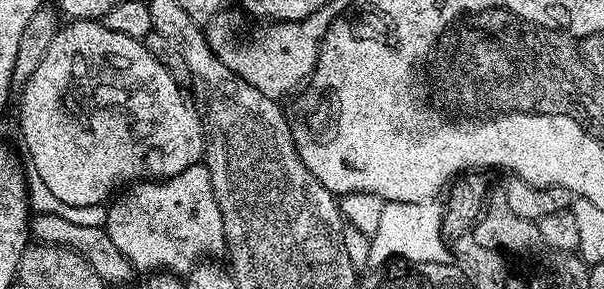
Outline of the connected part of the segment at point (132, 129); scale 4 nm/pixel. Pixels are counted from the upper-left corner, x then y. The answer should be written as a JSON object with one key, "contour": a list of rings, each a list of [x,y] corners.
{"contour":[[[70,20],[59,27],[56,38],[52,38],[52,46],[48,46],[48,54],[44,54],[40,66],[36,66],[36,74],[21,85],[22,102],[18,114],[18,124],[22,127],[22,140],[26,143],[26,152],[30,155],[32,170],[44,180],[48,190],[69,208],[90,208],[93,204],[109,201],[123,186],[135,182],[157,182],[167,180],[169,176],[188,170],[188,166],[199,163],[206,151],[206,132],[202,129],[202,118],[198,115],[198,105],[188,95],[183,85],[177,84],[172,74],[152,54],[148,54],[145,43],[136,38],[128,38],[128,34],[116,34],[116,30],[108,30],[102,20]]]}

